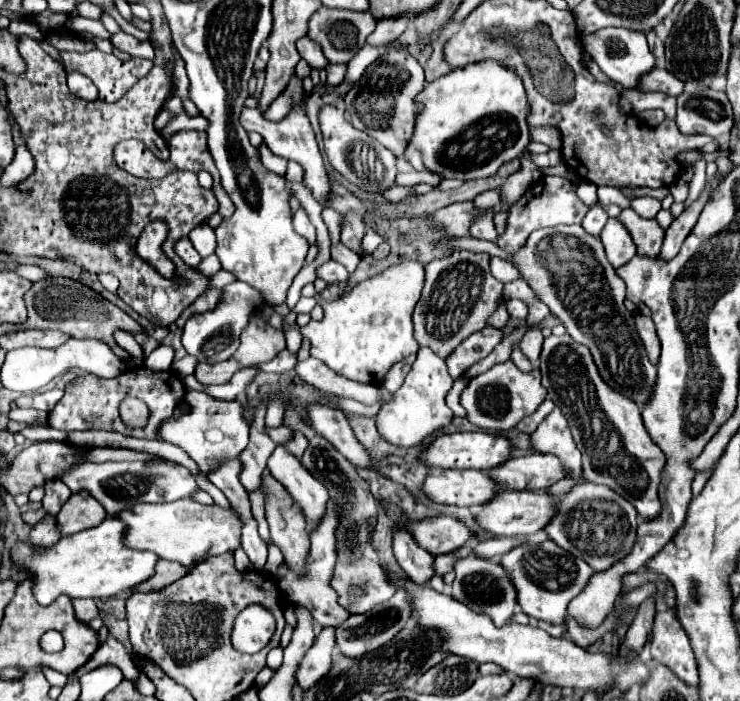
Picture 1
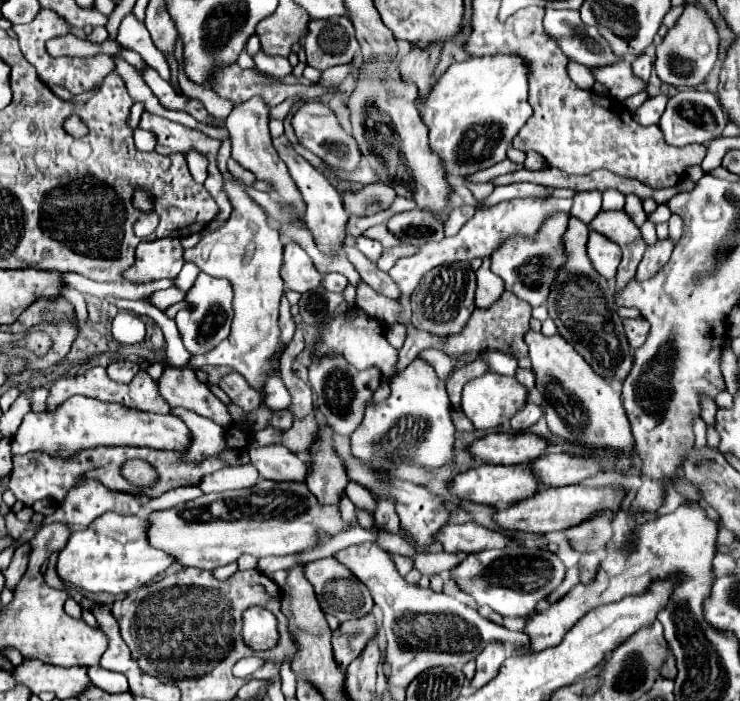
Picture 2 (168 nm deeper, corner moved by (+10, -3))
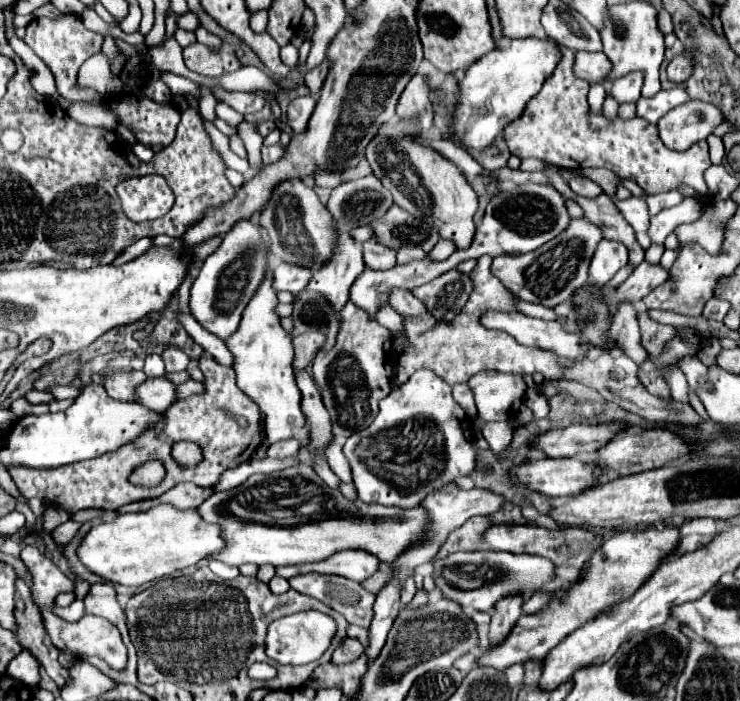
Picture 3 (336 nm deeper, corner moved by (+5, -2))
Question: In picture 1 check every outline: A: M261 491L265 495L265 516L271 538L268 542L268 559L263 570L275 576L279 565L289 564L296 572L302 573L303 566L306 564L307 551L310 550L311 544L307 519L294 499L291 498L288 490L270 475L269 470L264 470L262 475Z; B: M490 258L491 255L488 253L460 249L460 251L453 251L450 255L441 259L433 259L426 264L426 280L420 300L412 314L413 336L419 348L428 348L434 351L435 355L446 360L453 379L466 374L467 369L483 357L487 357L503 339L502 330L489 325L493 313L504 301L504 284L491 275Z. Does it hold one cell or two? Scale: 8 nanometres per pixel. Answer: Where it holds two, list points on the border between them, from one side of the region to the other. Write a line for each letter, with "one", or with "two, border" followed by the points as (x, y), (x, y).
A: two, border (271, 539), (281, 551), (284, 563)
B: two, border (488, 325), (473, 332), (445, 359)

